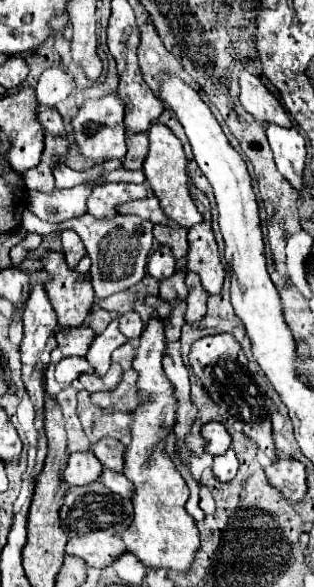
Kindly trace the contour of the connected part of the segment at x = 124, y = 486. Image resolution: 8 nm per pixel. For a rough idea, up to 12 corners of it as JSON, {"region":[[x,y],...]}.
{"region":[[103,469],[69,487],[67,553],[111,565],[133,521],[133,483]]}

